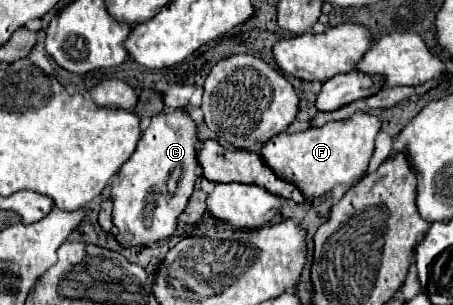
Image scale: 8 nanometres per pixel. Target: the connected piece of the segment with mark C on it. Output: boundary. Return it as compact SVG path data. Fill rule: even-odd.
M174 109L154 115L136 151L112 179L116 239L122 245L148 245L170 237L176 229L178 215L186 209L194 191L198 169L198 127L188 111ZM170 173L178 173L178 185L174 189L170 189Z

